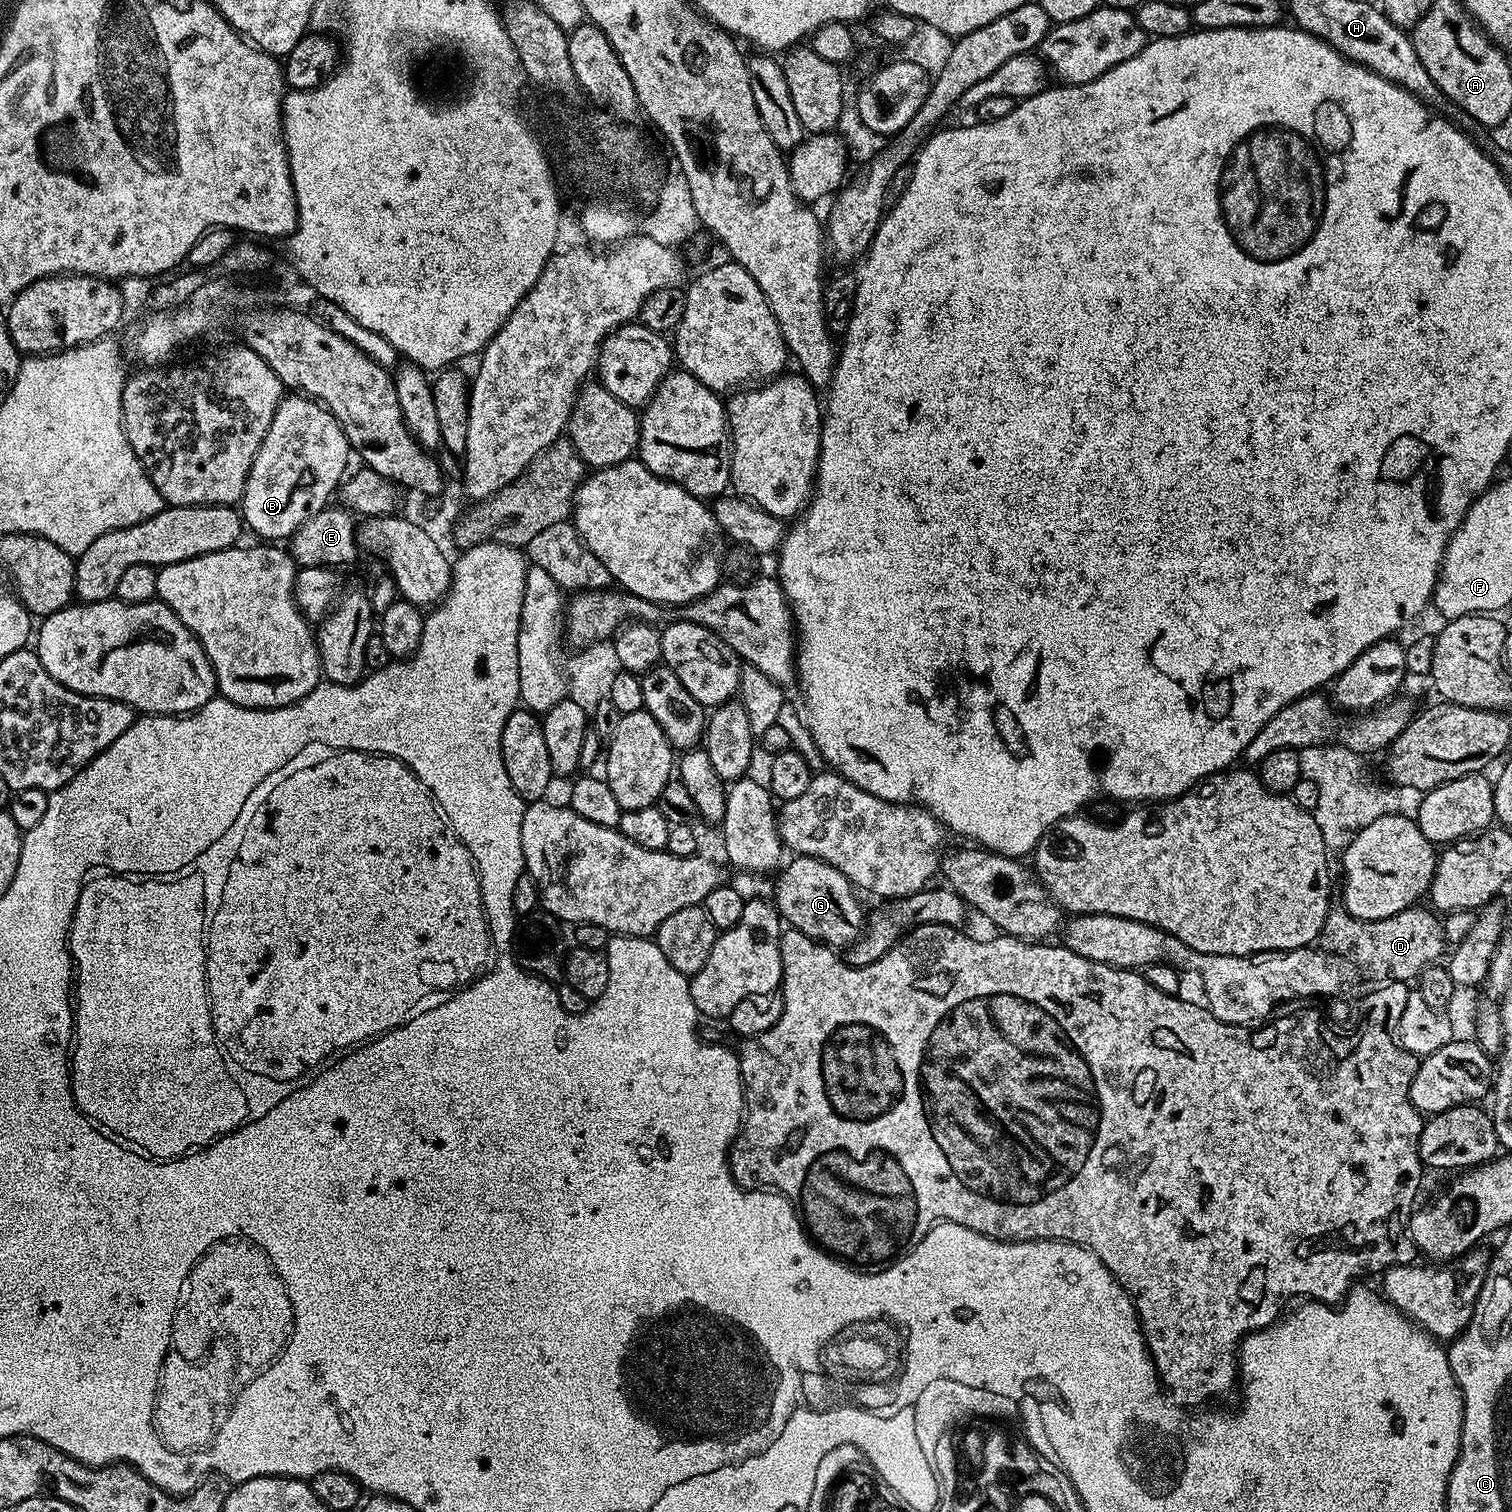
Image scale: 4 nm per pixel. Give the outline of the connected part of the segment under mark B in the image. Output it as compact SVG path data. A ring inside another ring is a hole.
M303 394L285 395L284 399L277 403L271 416L272 420L269 419L267 421L268 429L266 430L266 438L262 438L262 446L258 446L258 454L254 458L254 462L250 466L250 474L246 478L244 498L242 501L242 519L246 525L247 531L249 533L252 531L253 534L256 535L256 538L259 538L261 541L284 542L293 536L307 520L314 518L314 514L318 514L322 509L329 507L331 500L328 499L330 499L331 496L333 499L334 493L339 489L342 481L345 479L346 473L349 471L348 456L350 457L350 445L346 434L342 430L342 426L334 418L334 414L330 414L323 404Z

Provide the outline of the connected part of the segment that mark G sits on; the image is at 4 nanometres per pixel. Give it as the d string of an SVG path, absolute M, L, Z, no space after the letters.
M796 856L776 880L774 903L788 928L796 928L833 950L844 950L864 931L866 911L859 898L857 889L834 866L813 856Z

